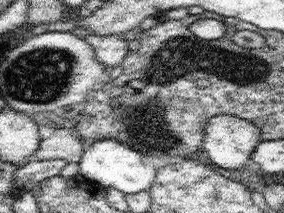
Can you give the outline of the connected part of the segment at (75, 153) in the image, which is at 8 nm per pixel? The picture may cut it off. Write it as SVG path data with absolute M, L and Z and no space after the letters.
M59 128L54 135L41 140L38 150L33 154L36 160L64 159L79 164L82 153L86 150L77 128Z

